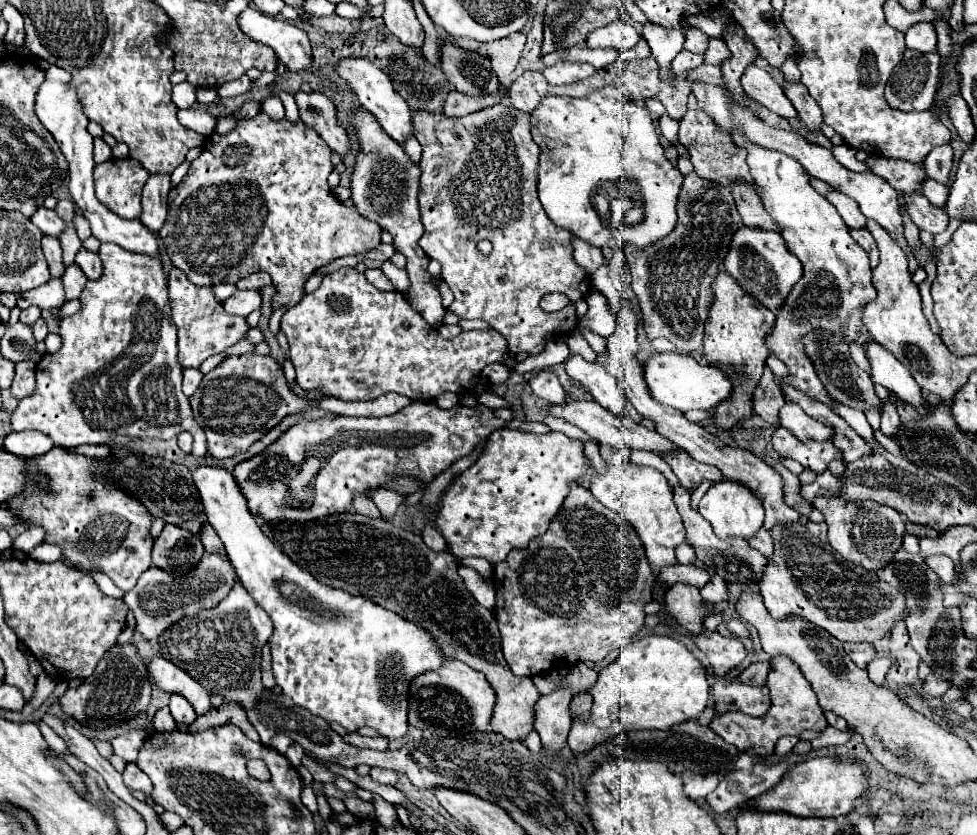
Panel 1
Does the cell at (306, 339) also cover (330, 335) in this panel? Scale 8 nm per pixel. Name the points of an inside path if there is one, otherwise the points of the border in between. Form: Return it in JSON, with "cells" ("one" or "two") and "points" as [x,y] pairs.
{"cells":"one","points":[[319,331]]}

